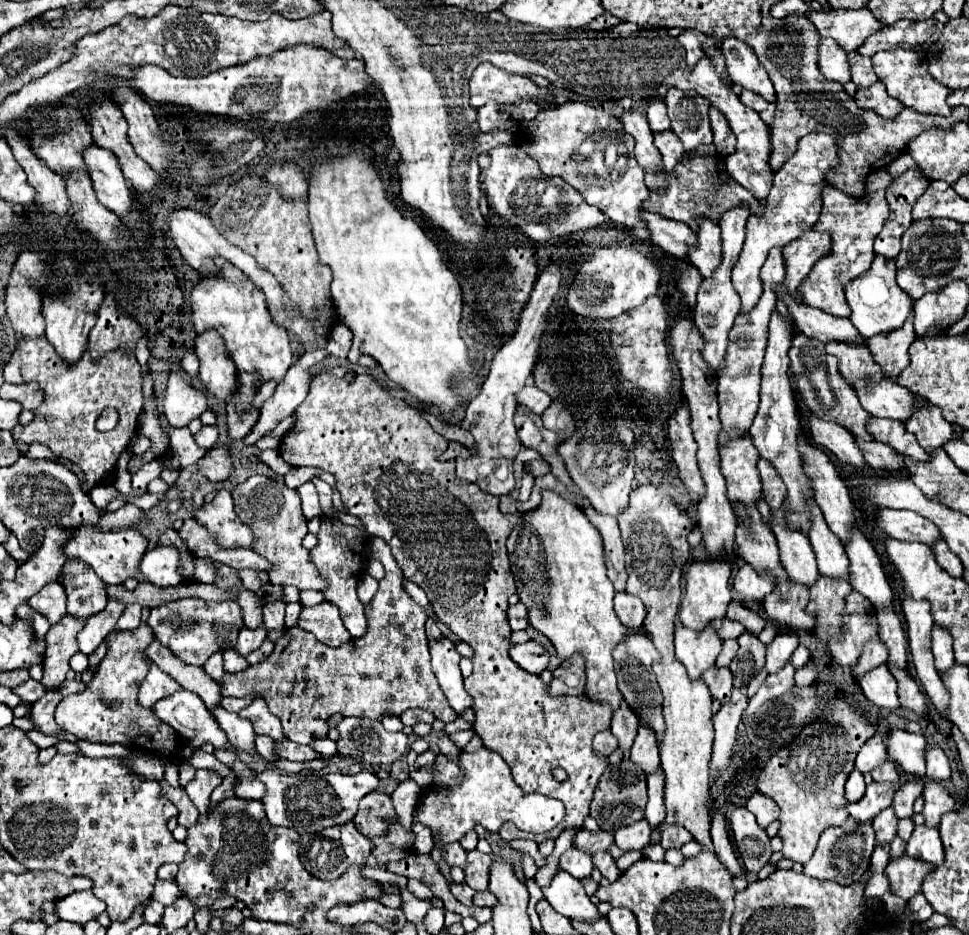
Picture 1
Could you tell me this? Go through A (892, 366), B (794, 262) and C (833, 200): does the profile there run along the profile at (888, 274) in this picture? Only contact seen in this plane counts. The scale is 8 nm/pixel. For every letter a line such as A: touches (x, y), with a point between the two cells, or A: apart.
A: touches (892, 330)
B: apart
C: touches (853, 279)

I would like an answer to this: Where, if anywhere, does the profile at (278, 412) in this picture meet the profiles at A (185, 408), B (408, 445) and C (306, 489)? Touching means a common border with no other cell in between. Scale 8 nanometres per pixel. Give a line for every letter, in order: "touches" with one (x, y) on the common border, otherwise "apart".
A: apart
B: touches (306, 394)
C: apart

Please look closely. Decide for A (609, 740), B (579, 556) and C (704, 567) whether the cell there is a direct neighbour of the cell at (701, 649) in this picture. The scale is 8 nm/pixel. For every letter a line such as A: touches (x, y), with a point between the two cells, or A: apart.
A: apart
B: apart
C: touches (691, 627)

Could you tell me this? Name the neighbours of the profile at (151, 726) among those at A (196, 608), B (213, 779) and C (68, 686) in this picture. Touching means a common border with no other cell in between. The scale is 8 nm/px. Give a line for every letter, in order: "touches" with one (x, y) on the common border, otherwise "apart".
A: touches (152, 630)
B: apart
C: touches (77, 692)

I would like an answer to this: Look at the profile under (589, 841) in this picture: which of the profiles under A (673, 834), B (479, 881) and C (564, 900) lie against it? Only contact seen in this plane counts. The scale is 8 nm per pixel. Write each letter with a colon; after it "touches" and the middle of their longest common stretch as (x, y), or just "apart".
A: apart
B: apart
C: apart

